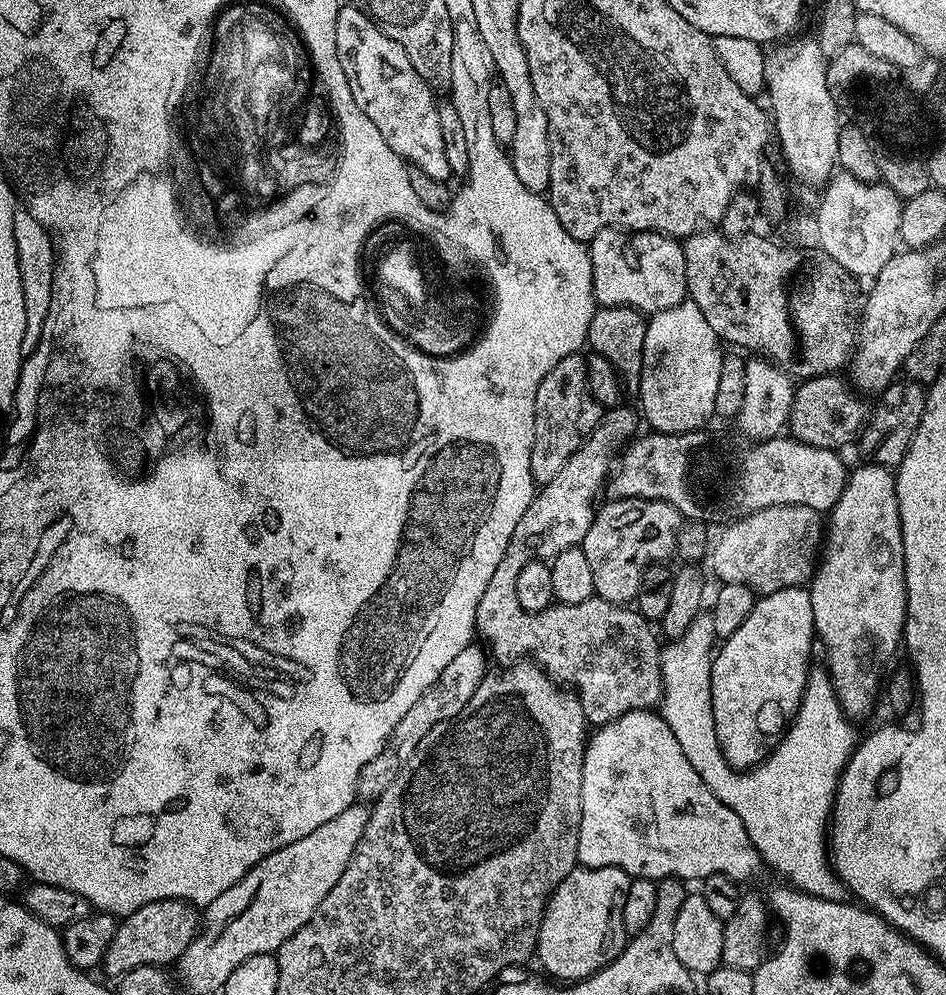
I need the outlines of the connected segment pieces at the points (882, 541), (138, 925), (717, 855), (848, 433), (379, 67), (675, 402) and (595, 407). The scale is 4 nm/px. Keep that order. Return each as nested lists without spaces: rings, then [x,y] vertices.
[[[868,462],[861,468],[852,468],[848,474],[846,486],[840,490],[838,502],[832,508],[826,520],[826,535],[822,540],[822,559],[818,567],[813,571],[810,581],[812,593],[812,609],[814,610],[814,632],[818,637],[818,644],[824,647],[828,655],[826,671],[832,677],[832,685],[836,691],[836,697],[840,703],[840,709],[845,716],[857,718],[864,716],[872,708],[872,695],[880,684],[880,672],[876,669],[876,660],[888,660],[899,649],[904,634],[904,610],[908,607],[908,594],[904,590],[904,547],[902,546],[902,530],[900,529],[900,515],[898,514],[898,498],[896,497],[896,477],[884,465],[875,462]]]
[[[184,900],[150,902],[117,923],[114,938],[110,938],[110,946],[106,946],[102,971],[108,976],[119,978],[138,966],[175,965],[201,923],[197,909]]]
[[[639,708],[633,712],[622,714],[614,718],[609,724],[601,724],[595,729],[596,732],[587,737],[584,745],[584,761],[582,762],[582,814],[580,815],[580,829],[578,830],[578,854],[577,861],[585,868],[620,868],[627,872],[629,877],[642,880],[662,881],[675,878],[681,882],[688,880],[703,881],[705,876],[725,872],[734,881],[745,882],[762,868],[762,861],[758,850],[750,842],[750,834],[746,834],[746,826],[742,826],[742,818],[730,810],[698,778],[698,773],[694,771],[694,766],[686,759],[686,754],[682,754],[682,746],[678,746],[678,738],[674,738],[674,730],[666,726],[664,717],[659,711]]]
[[[843,375],[814,376],[811,380],[797,383],[795,390],[786,425],[792,439],[810,446],[840,450],[843,444],[850,443],[855,436],[857,439],[863,433],[870,408],[864,405],[863,395],[854,394]]]
[[[355,6],[341,7],[337,27],[338,62],[346,70],[350,94],[358,102],[362,114],[378,126],[378,134],[386,138],[390,150],[411,167],[430,174],[430,178],[445,182],[453,179],[450,161],[446,158],[442,129],[438,127],[437,97],[432,97],[433,85],[410,66],[406,50],[394,42],[366,13]]]
[[[690,298],[684,299],[670,310],[653,313],[646,322],[646,339],[643,342],[643,368],[640,375],[638,399],[641,415],[645,416],[653,431],[665,435],[679,435],[701,429],[709,417],[715,415],[715,395],[718,392],[719,371],[723,351],[718,350],[720,339],[702,315],[702,310]]]
[[[580,354],[562,358],[562,362],[558,362],[558,366],[554,366],[554,370],[550,370],[550,374],[546,374],[546,378],[542,378],[542,382],[538,386],[536,425],[534,426],[536,437],[530,450],[530,474],[537,485],[541,486],[550,482],[554,478],[554,474],[557,474],[558,470],[565,465],[566,460],[584,444],[592,431],[600,424],[602,408],[589,391],[585,361],[585,357]]]

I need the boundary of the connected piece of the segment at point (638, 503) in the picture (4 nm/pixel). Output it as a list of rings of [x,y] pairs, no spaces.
[[[608,500],[605,505],[595,513],[582,547],[594,570],[596,596],[616,604],[612,606],[624,606],[637,599],[645,572],[675,553],[678,510],[661,500]]]

